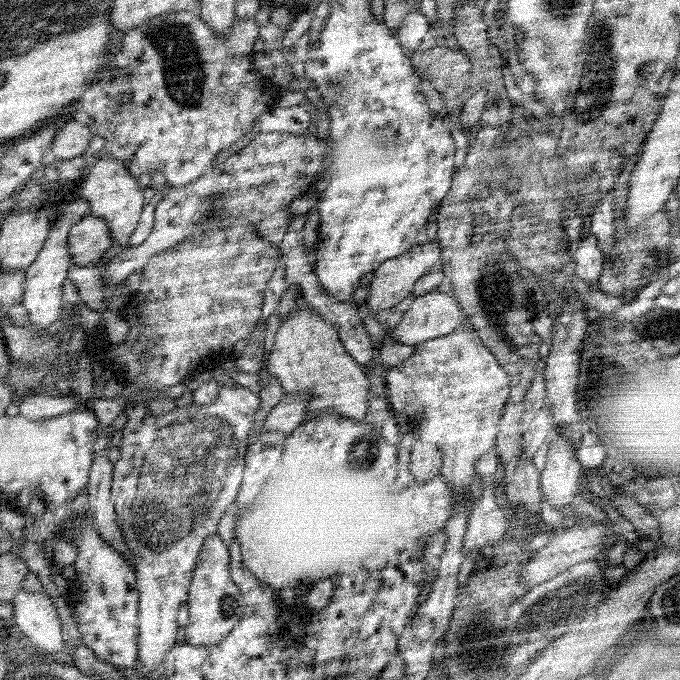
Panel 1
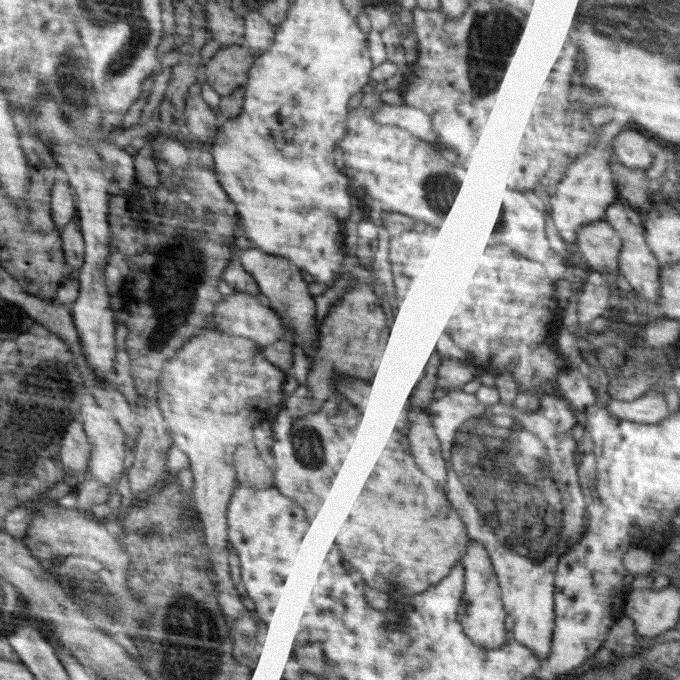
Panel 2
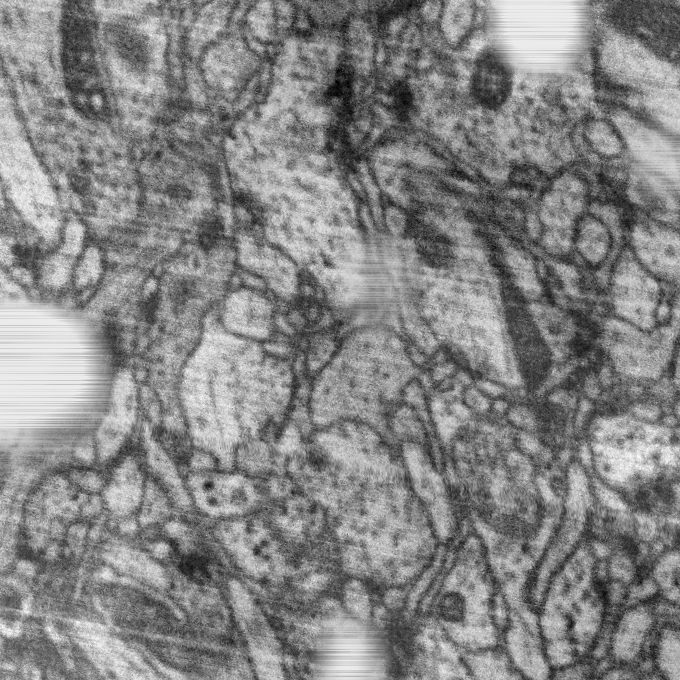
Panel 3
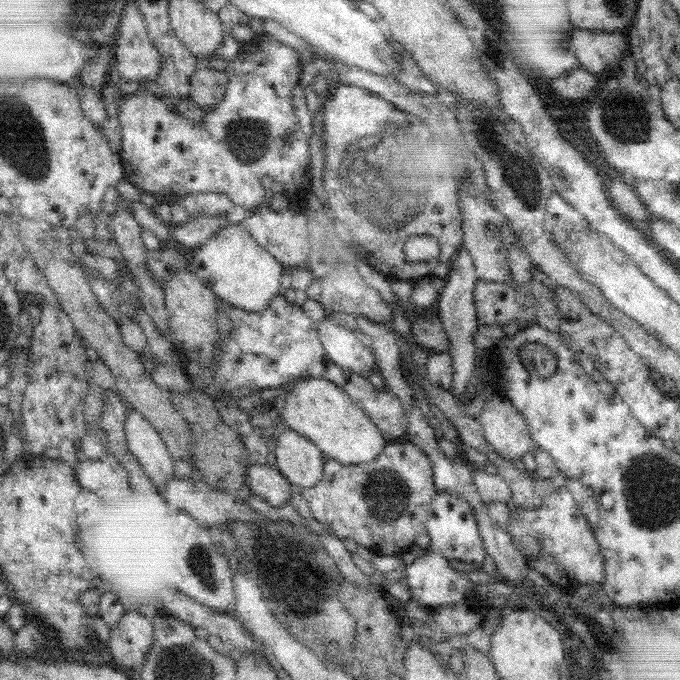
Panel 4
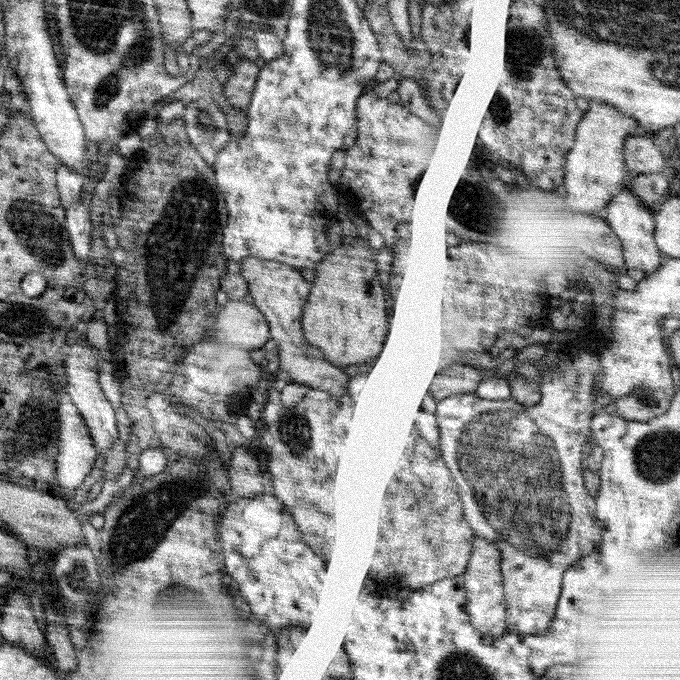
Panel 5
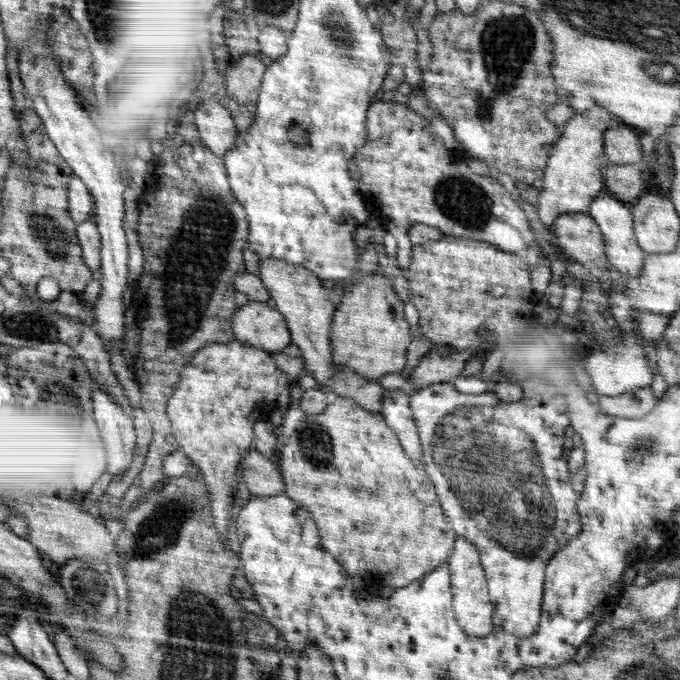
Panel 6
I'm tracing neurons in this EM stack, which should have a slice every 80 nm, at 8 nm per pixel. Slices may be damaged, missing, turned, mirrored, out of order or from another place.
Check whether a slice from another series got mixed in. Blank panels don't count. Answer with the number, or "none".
4

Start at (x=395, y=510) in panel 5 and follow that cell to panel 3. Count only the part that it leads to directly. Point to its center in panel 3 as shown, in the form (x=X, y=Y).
(x=383, y=536)

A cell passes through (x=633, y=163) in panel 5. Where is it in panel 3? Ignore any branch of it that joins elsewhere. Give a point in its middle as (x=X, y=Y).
(x=602, y=137)

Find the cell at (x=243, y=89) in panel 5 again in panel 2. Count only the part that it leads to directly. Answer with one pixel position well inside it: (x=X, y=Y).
(x=229, y=71)

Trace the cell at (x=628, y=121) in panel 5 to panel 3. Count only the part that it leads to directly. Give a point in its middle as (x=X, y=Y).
(x=565, y=202)

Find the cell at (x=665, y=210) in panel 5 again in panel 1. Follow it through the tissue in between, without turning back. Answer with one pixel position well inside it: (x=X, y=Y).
(x=21, y=236)

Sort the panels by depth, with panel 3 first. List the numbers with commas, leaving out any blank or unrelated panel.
3, 1, 2, 6, 5

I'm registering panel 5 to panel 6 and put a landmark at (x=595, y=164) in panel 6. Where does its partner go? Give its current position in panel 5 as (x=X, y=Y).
(x=612, y=169)

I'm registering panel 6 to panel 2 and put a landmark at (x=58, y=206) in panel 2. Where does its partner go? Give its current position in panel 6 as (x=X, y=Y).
(x=74, y=213)

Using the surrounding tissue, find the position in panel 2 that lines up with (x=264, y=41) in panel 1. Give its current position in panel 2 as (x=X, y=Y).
(x=405, y=37)

